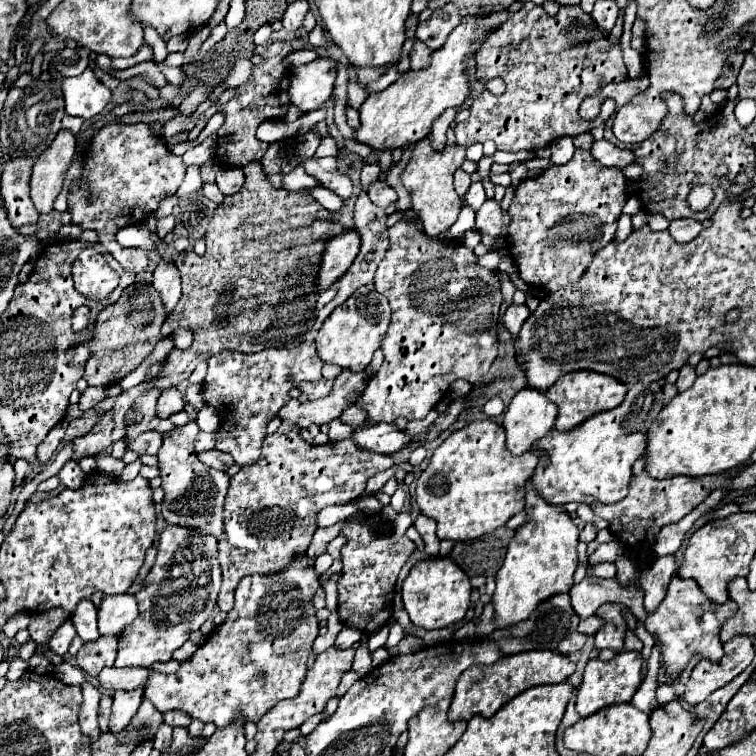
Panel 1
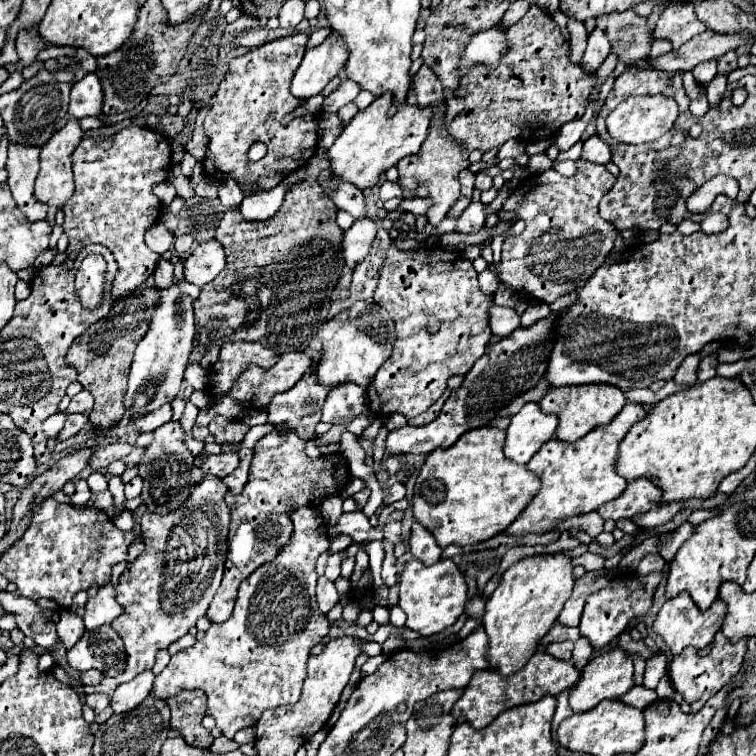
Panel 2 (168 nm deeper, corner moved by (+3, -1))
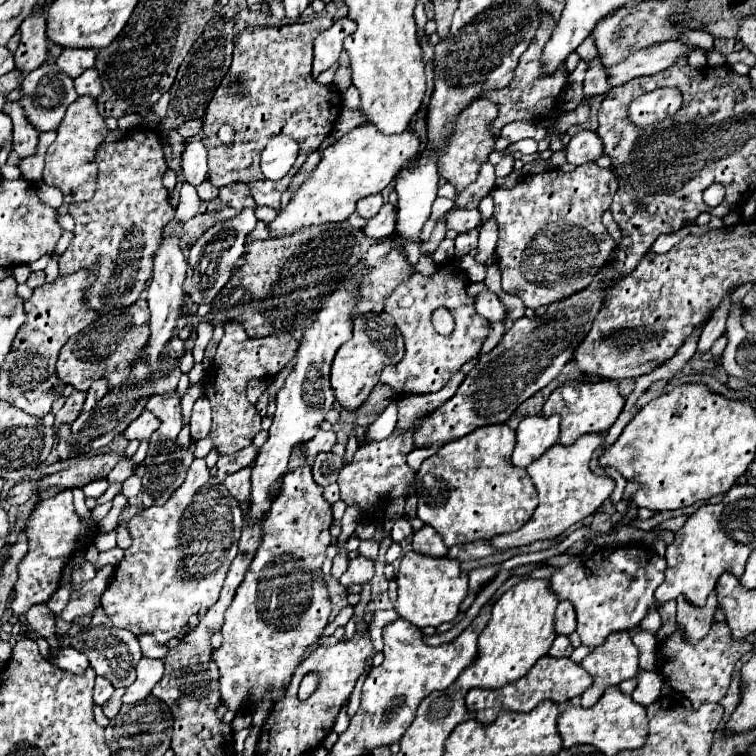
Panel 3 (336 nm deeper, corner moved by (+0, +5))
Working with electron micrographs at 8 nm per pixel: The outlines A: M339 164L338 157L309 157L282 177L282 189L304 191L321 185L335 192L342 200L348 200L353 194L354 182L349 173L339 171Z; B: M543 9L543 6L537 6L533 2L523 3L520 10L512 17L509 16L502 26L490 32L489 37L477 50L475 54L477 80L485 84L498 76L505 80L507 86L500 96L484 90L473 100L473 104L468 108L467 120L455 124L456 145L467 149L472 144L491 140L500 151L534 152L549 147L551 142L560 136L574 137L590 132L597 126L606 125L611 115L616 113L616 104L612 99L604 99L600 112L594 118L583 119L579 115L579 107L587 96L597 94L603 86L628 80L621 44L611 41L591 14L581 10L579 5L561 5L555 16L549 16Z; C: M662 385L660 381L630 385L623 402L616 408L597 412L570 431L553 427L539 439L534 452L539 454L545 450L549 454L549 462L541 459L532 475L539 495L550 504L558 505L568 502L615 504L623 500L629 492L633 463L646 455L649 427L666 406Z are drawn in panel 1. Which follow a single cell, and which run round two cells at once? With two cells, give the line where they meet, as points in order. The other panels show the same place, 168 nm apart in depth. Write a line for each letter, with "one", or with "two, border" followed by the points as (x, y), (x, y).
A: two, border (299, 165), (310, 175), (320, 184)
B: one
C: one

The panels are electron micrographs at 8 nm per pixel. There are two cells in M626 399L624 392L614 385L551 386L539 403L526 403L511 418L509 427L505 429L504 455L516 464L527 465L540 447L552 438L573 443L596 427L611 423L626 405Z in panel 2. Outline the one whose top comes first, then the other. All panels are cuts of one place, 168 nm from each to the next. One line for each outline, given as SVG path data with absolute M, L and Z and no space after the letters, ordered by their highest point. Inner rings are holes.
M614 385L551 386L545 397L539 401L539 407L543 413L556 415L557 419L559 419L555 439L573 443L573 441L581 439L596 427L611 423L626 405L626 399L624 392L614 387Z
M526 403L506 428L504 455L516 464L527 465L542 445L555 438L559 419L541 411L539 403Z

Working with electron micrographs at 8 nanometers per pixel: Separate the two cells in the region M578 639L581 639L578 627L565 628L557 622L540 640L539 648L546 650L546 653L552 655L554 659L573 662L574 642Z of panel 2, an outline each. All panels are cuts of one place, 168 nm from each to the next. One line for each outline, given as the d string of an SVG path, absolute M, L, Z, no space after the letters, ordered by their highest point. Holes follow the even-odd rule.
M557 622L552 629L550 629L549 633L540 640L539 648L545 650L546 646L551 645L551 643L562 641L575 642L578 641L578 639L581 639L578 627L565 628Z
M562 641L551 643L551 645L546 646L545 650L546 653L548 653L548 655L552 655L554 659L573 662L573 647L574 642Z

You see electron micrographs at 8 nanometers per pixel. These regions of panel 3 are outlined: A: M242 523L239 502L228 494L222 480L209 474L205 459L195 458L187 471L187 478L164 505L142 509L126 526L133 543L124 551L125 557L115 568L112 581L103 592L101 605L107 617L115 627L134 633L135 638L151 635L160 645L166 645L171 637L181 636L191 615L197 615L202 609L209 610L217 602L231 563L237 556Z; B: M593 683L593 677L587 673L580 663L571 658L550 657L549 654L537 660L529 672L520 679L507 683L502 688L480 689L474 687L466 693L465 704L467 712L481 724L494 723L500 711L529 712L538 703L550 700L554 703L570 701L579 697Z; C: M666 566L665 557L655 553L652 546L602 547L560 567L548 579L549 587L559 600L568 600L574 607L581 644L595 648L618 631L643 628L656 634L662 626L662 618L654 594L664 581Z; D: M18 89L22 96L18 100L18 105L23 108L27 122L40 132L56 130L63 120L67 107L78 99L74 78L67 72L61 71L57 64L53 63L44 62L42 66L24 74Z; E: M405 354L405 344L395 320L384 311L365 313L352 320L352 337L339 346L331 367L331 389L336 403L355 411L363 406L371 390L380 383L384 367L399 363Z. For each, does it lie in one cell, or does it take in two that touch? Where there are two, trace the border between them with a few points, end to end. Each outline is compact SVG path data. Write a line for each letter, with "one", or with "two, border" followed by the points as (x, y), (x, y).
A: one
B: one
C: two, border (656, 604), (653, 604), (648, 609), (638, 627)
D: one
E: one

